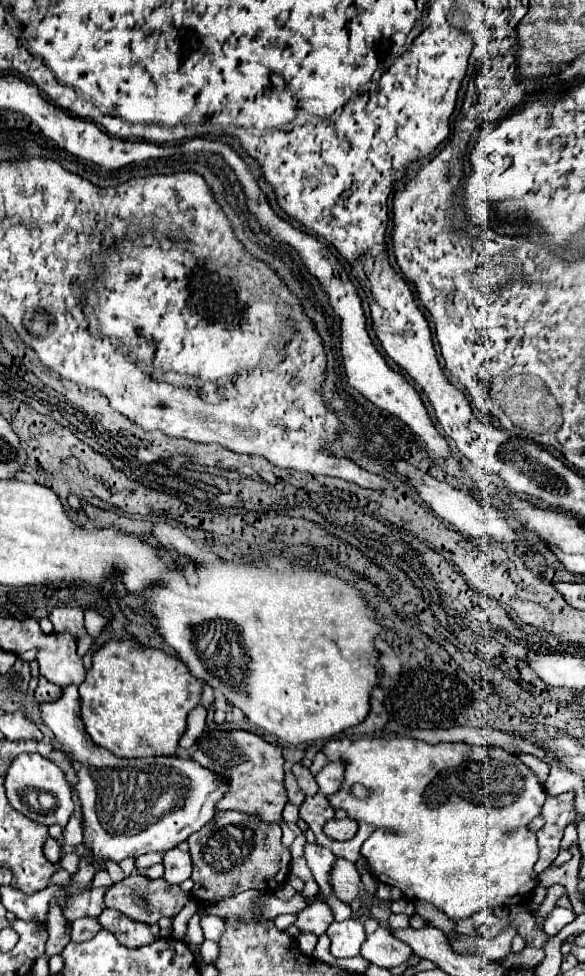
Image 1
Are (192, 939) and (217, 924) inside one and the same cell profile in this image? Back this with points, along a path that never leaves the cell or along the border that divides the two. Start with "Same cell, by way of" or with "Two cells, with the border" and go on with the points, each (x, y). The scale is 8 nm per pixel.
Two cells, with the border (201, 916), (200, 927), (203, 931), (203, 940)

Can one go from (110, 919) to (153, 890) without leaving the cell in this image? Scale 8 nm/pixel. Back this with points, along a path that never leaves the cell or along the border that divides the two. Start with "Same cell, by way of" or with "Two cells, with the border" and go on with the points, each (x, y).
Two cells, with the border (107, 908), (116, 909), (116, 911), (120, 911), (126, 917), (140, 923), (148, 925), (157, 924)

